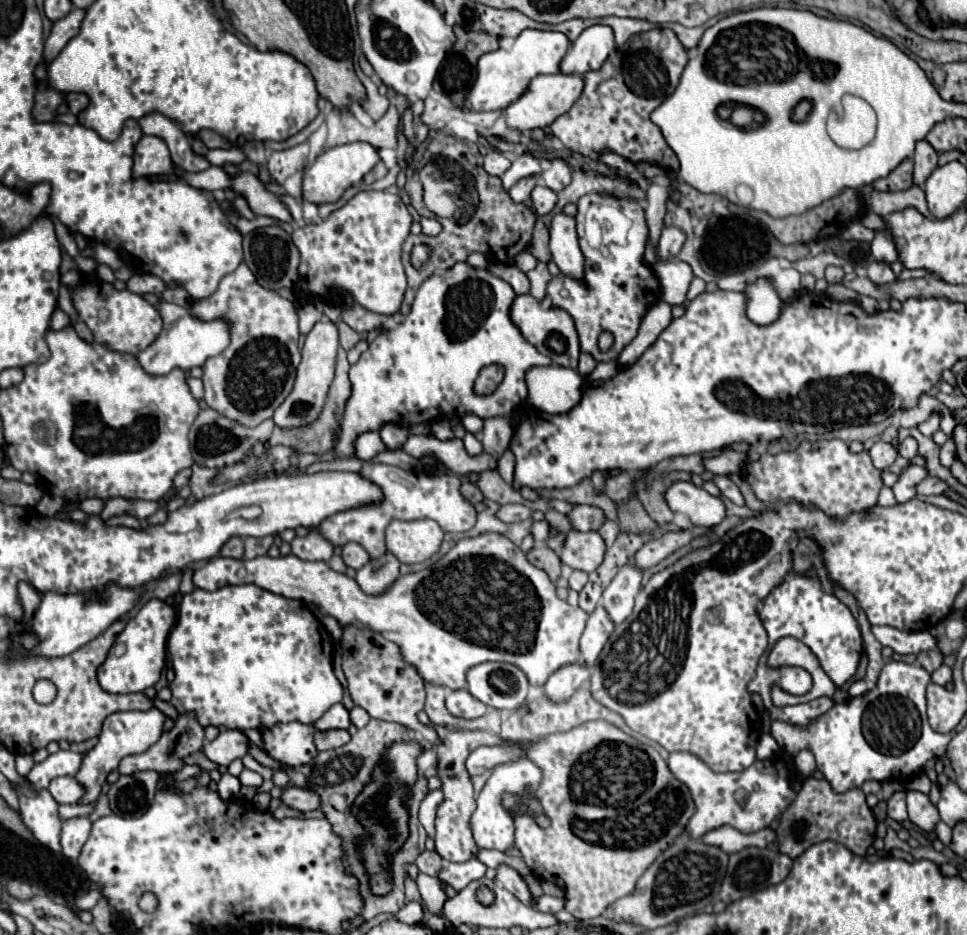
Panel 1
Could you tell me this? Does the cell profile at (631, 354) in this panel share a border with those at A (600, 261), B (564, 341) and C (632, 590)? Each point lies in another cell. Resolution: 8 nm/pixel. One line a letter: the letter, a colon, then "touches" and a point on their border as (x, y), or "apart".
A: touches (637, 329)
B: apart
C: apart

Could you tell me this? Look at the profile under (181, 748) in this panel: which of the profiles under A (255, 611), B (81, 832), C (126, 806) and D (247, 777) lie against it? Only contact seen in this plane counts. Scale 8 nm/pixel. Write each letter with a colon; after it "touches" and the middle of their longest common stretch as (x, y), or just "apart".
A: touches (194, 718)
B: apart
C: touches (144, 770)
D: apart

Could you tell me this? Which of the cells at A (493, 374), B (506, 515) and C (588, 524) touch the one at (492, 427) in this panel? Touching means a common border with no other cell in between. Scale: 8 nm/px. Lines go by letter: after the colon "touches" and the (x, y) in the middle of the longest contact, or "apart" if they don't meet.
A: apart
B: apart
C: apart

